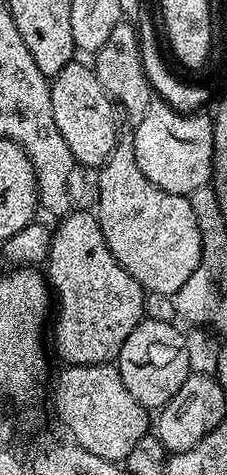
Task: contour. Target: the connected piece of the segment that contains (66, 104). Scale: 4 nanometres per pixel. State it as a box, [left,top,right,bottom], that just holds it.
[50,62,120,170]

